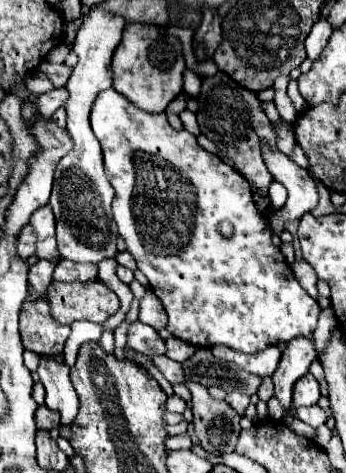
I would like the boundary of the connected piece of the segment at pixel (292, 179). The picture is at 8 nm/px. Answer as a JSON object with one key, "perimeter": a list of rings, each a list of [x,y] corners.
{"perimeter":[[[280,150],[278,154],[266,154],[266,166],[270,166],[270,174],[274,174],[274,180],[284,184],[284,188],[288,190],[284,208],[276,210],[268,218],[272,234],[280,236],[286,230],[288,222],[300,220],[306,212],[312,212],[318,206],[320,196],[310,174]]]}

